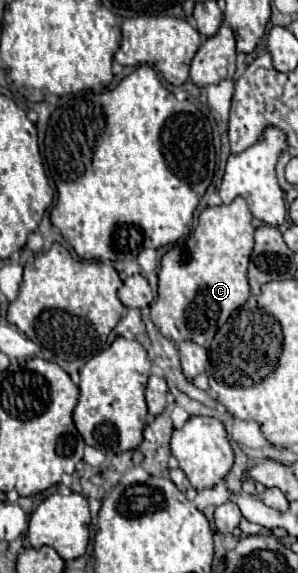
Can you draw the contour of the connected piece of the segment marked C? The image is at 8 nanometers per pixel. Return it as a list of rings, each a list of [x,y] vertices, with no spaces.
[[[236,198],[232,204],[204,208],[196,230],[162,256],[158,302],[150,306],[150,320],[156,328],[174,342],[188,340],[206,348],[230,314],[250,296],[246,270],[252,248],[252,214],[242,198]]]

